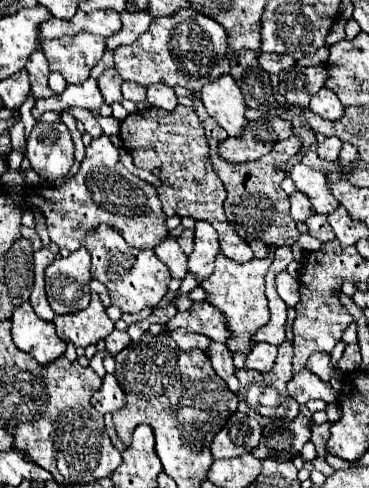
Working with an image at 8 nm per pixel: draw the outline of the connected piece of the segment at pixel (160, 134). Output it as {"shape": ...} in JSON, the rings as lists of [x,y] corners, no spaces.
{"shape":[[[179,106],[179,110],[173,112],[159,110],[159,108],[137,110],[135,114],[129,114],[121,122],[119,136],[137,168],[145,168],[149,172],[157,168],[159,178],[165,178],[165,182],[157,186],[157,194],[163,204],[163,212],[167,216],[177,214],[177,216],[191,216],[193,220],[205,220],[213,224],[213,228],[217,230],[221,252],[227,258],[241,264],[253,258],[251,248],[243,240],[239,240],[235,228],[229,224],[223,212],[225,190],[209,162],[205,128],[193,108]]]}

